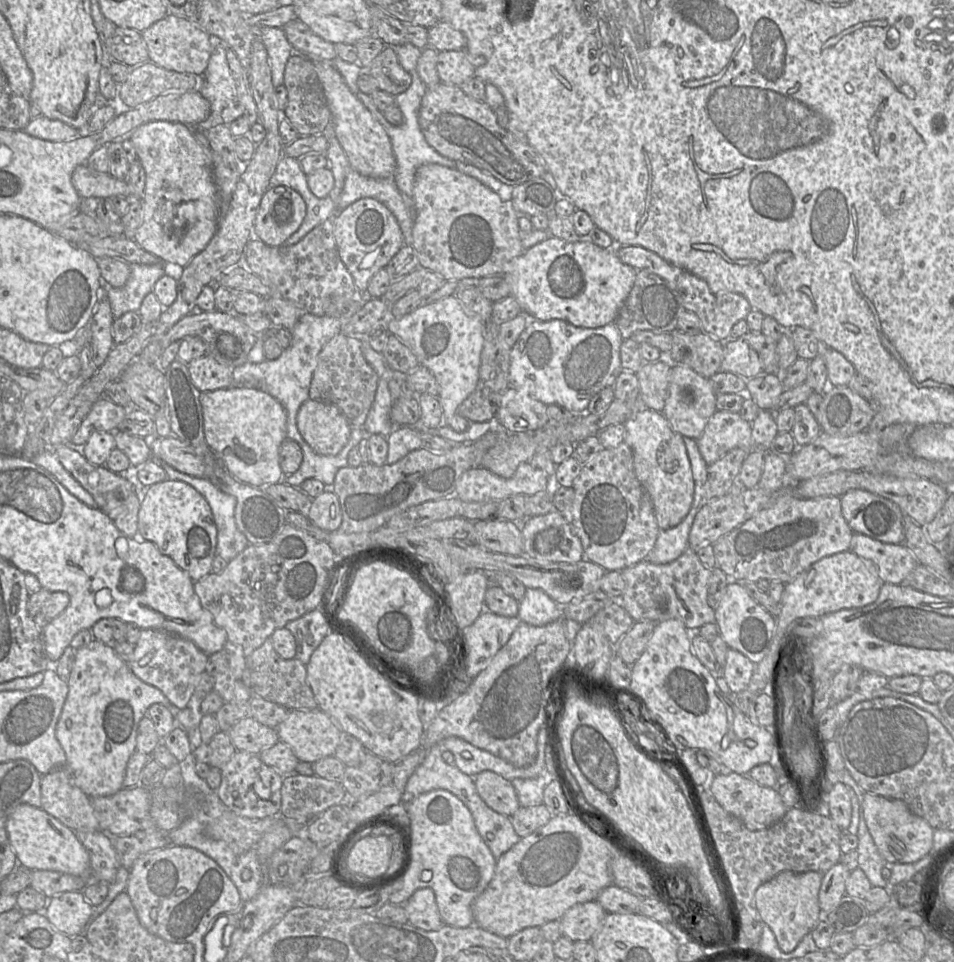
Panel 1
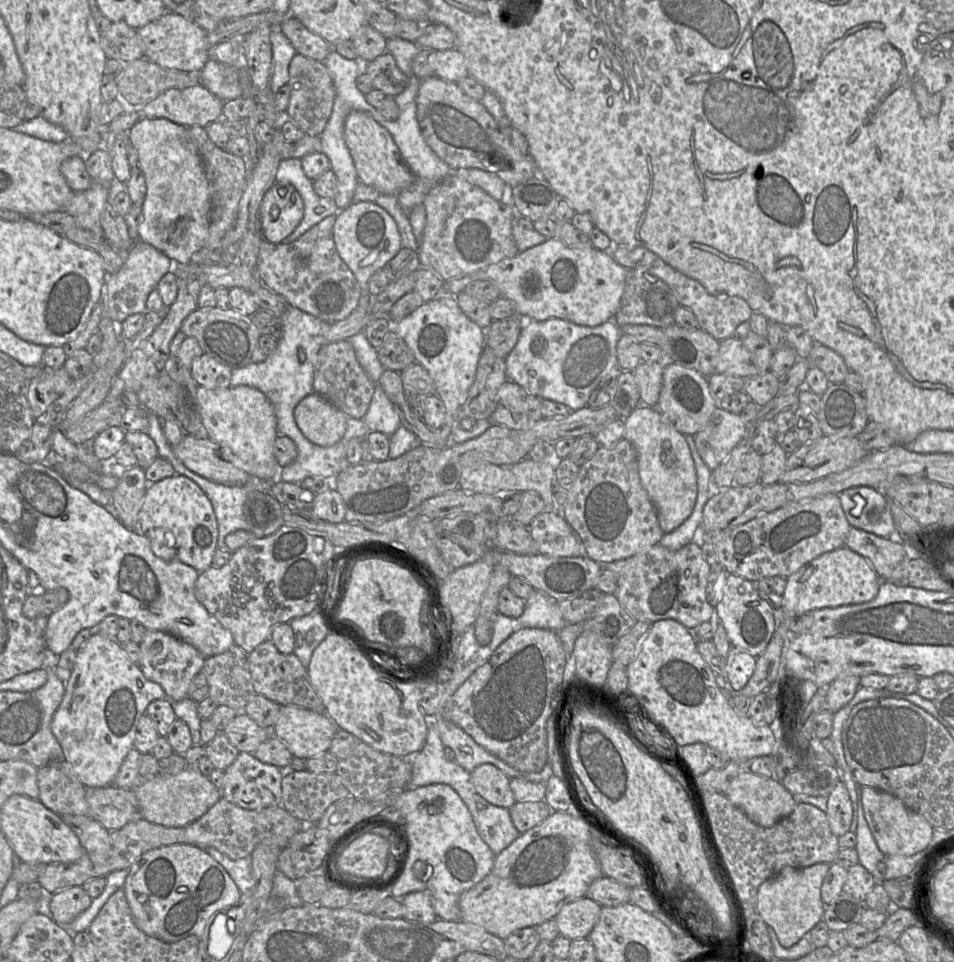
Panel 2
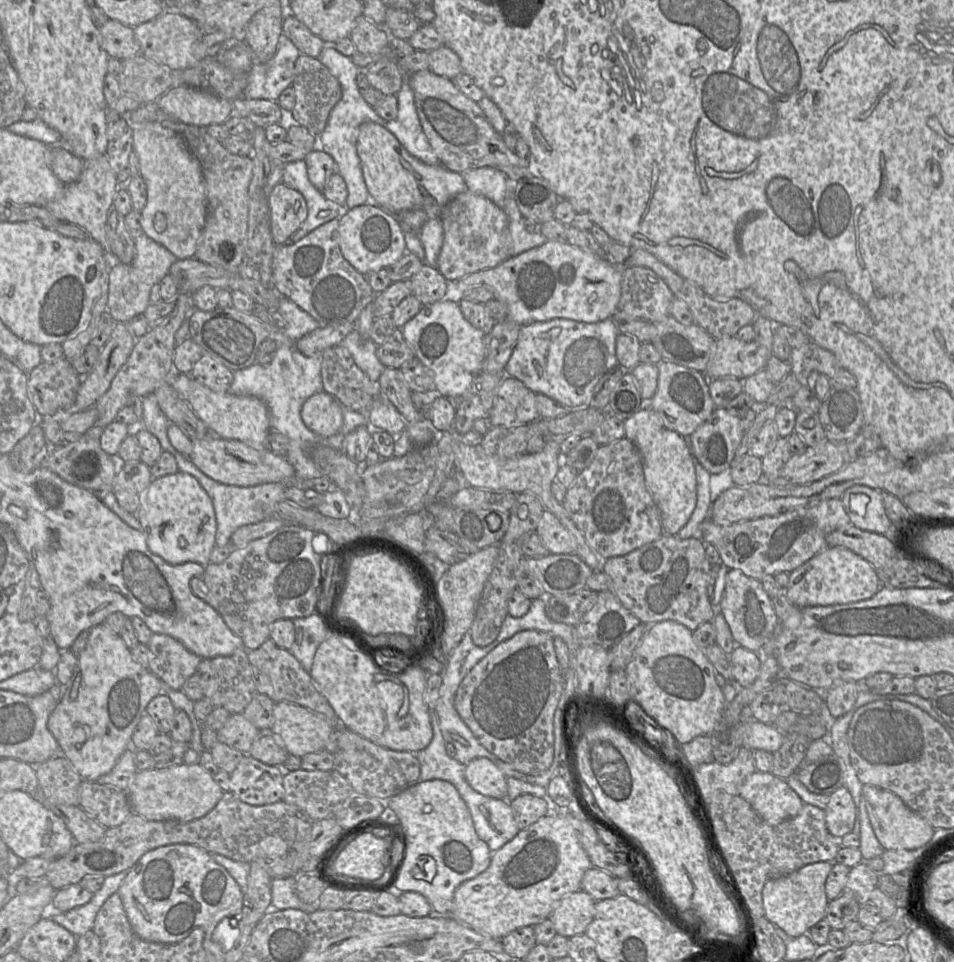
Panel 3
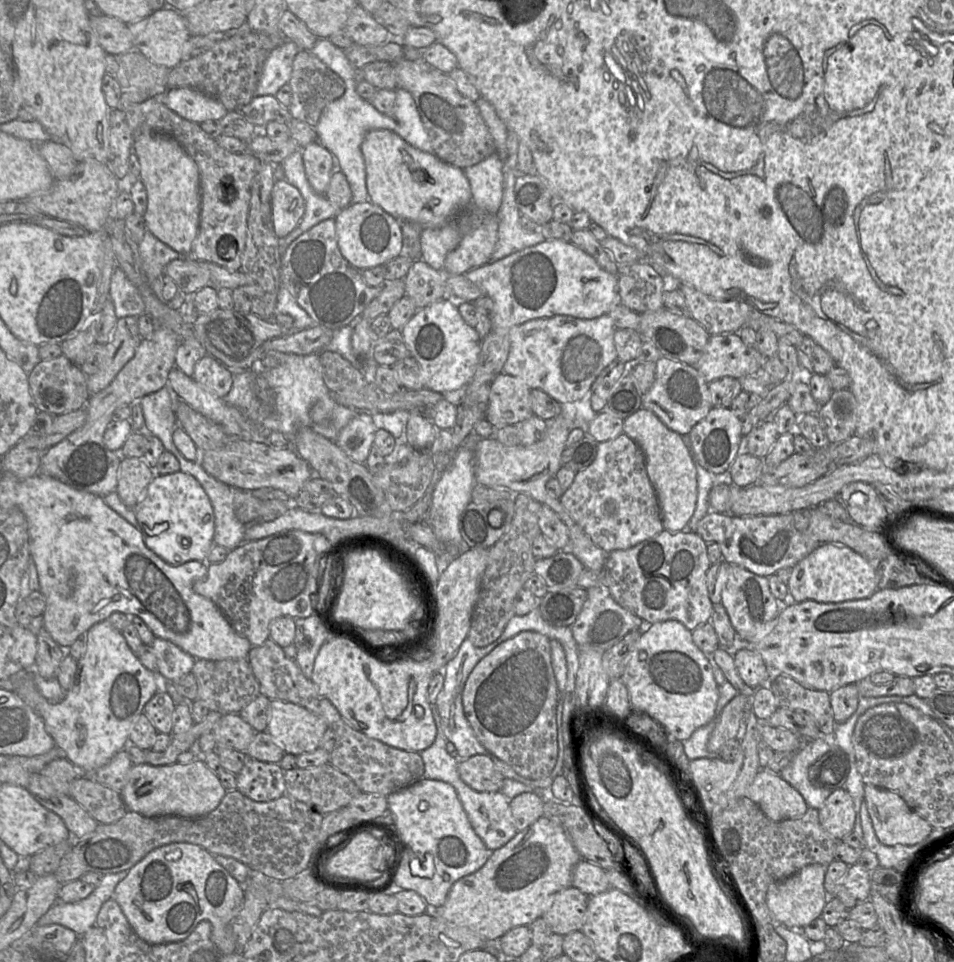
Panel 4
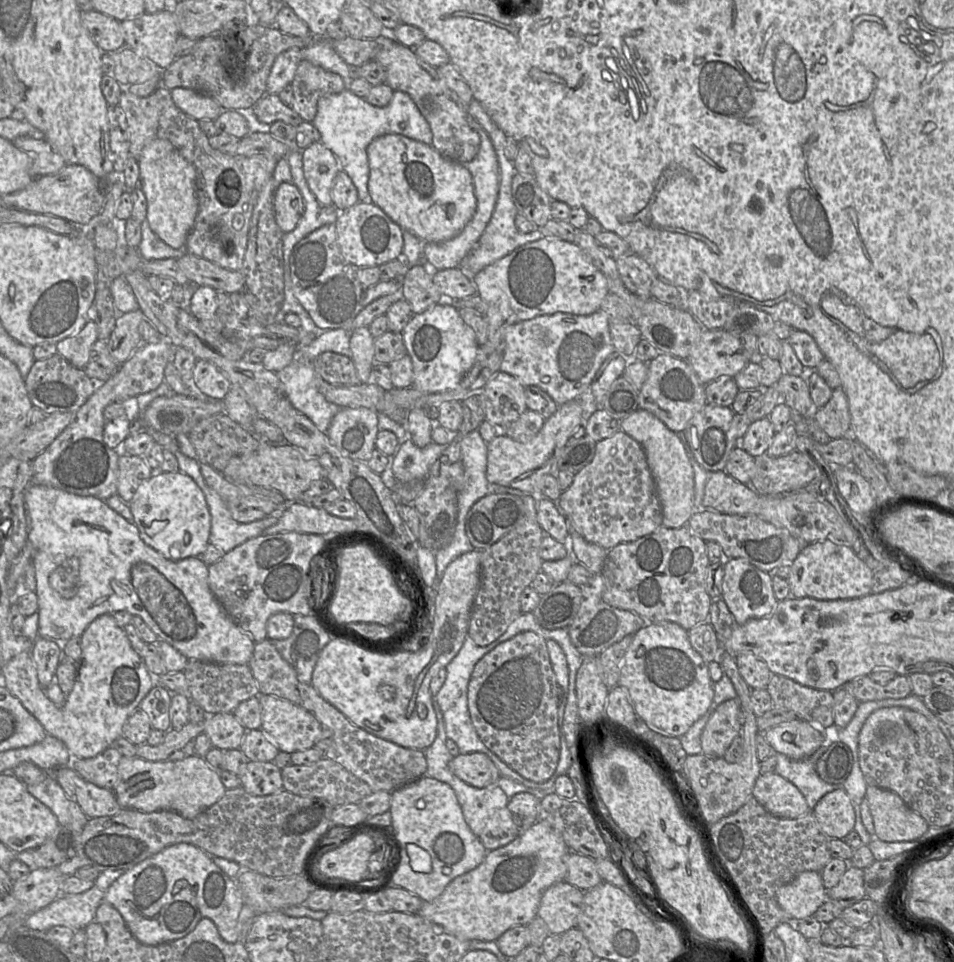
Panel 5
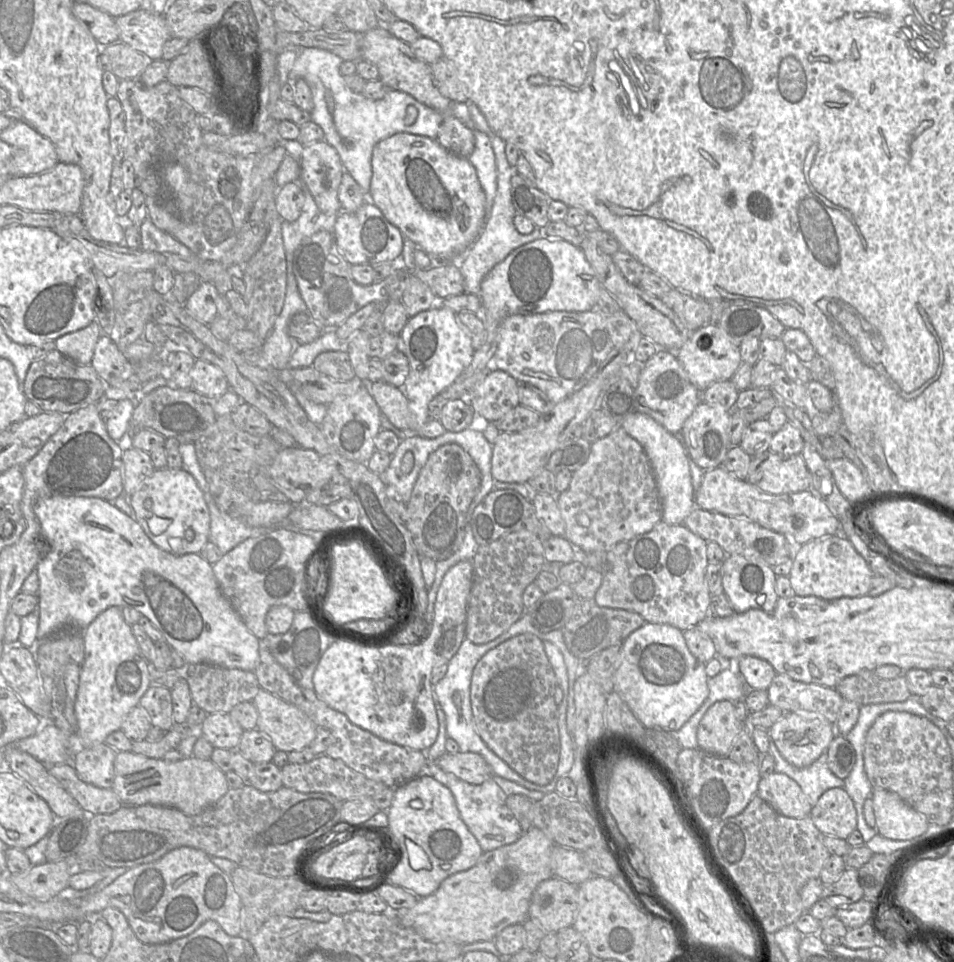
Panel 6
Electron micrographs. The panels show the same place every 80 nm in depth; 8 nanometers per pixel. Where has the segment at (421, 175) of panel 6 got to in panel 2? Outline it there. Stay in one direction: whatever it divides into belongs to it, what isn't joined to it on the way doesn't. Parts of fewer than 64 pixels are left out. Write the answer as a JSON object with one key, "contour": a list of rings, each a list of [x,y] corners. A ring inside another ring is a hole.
{"contour":[[[352,111],[344,123],[344,140],[353,159],[359,182],[388,195],[398,195],[415,181],[391,134],[363,111]]]}

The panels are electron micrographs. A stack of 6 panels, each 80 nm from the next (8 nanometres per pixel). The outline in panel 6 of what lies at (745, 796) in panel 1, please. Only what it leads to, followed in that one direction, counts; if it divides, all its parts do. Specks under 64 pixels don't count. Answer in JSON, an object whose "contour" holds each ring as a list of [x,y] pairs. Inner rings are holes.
{"contour":[[[774,772],[762,777],[756,794],[785,817],[801,819],[810,816],[812,806],[806,795],[786,774]]]}

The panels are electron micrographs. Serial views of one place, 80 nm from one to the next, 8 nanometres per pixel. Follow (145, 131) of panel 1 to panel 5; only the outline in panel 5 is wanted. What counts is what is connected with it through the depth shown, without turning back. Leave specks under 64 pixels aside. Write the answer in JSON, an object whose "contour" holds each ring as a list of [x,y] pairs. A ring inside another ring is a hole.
{"contour":[[[155,139],[144,146],[138,157],[139,186],[147,201],[146,220],[152,231],[174,249],[184,249],[198,212],[194,166],[166,139]]]}

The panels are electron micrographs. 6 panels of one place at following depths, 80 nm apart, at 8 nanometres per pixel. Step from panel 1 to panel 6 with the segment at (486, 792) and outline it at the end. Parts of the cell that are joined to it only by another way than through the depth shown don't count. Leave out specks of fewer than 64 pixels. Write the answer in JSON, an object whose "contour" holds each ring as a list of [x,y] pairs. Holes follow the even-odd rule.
{"contour":[[[446,752],[436,760],[436,765],[443,771],[473,785],[480,785],[489,779],[493,779],[494,776],[485,759],[473,752],[455,754]]]}

